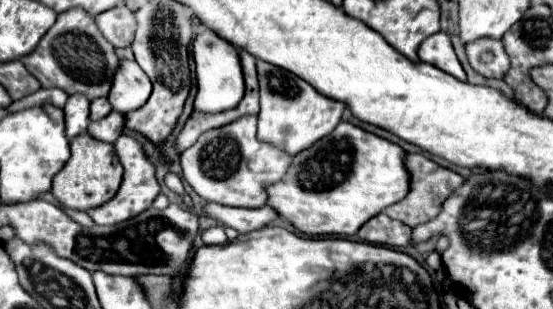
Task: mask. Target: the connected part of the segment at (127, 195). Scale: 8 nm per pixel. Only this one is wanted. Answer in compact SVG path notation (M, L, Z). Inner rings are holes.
M122 134L116 144L116 154L124 166L124 180L122 180L122 186L118 190L118 194L106 202L106 206L98 206L98 208L92 208L88 210L88 216L96 222L96 224L102 224L102 226L112 226L112 224L118 224L118 222L126 222L138 214L142 214L144 210L148 210L152 206L152 202L156 200L156 196L160 194L160 184L156 180L156 166L152 164L152 160L148 158L148 154L144 152L144 146L128 136L128 134Z

